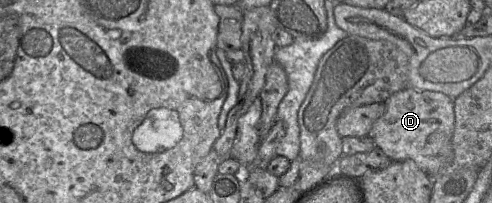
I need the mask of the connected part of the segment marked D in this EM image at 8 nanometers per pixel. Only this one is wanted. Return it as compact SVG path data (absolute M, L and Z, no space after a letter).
M406 87L393 93L384 105L383 115L374 122L368 136L392 161L413 160L429 176L442 176L456 170L450 167L454 156L452 136L455 128L454 104L451 98L441 92Z

